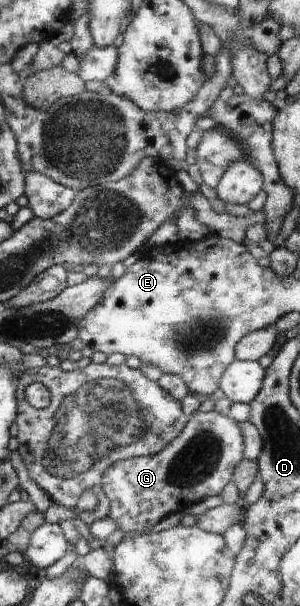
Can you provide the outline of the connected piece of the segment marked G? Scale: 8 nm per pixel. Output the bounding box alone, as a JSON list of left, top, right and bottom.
[102,409,245,533]

